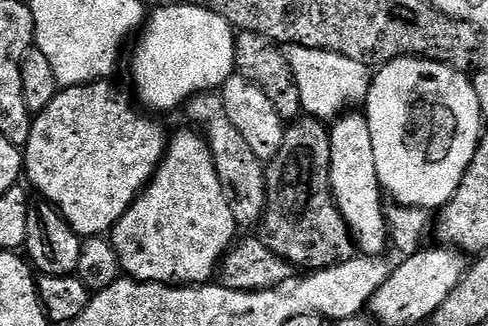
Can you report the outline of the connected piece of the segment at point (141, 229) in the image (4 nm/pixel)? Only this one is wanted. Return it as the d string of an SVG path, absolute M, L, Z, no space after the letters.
M188 130L177 131L174 135L172 132L165 156L161 158L153 178L129 206L127 213L119 217L111 232L111 242L121 262L122 272L141 283L208 284L218 274L219 266L238 238L239 224L223 193L219 173L215 173L215 161L211 157L209 142L200 130Z

